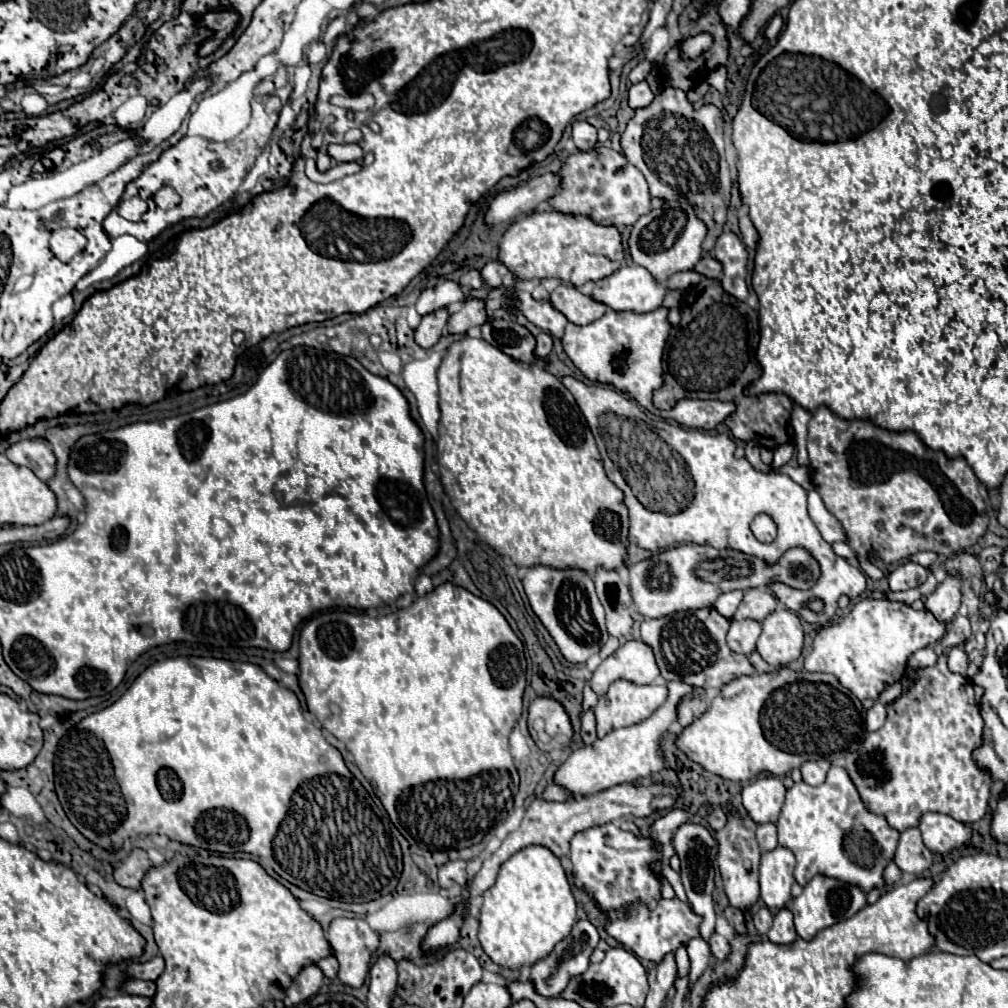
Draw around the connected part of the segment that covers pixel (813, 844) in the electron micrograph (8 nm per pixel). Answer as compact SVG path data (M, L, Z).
M831 766L821 786L799 782L787 790L777 830L779 844L793 850L797 858L795 880L801 886L815 874L825 874L841 878L843 882L853 882L865 892L883 886L881 872L893 858L899 840L899 832L889 828L883 816L875 816L865 808L855 784L839 766Z

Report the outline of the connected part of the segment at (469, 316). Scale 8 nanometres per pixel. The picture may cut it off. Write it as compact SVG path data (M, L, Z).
M471 298L471 300L467 300L467 304L457 314L451 314L449 332L451 334L463 334L473 326L483 326L485 322L489 322L489 316L485 310L485 300Z

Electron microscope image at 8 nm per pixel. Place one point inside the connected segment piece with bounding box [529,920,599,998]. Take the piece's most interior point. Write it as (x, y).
(570, 957)

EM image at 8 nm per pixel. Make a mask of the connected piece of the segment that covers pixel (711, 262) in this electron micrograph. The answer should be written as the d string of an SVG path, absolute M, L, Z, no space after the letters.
M713 256L701 258L701 260L697 262L695 270L701 272L701 274L705 274L707 278L721 278L721 276L723 276L723 266L721 266L721 262L715 260Z

